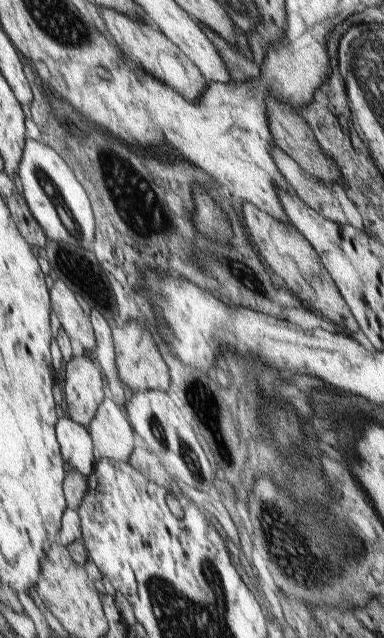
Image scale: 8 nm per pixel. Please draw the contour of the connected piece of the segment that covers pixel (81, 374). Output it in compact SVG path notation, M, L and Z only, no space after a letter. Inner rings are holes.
M85 352L66 365L64 372L68 413L89 430L109 395L104 372L98 369L94 358Z

